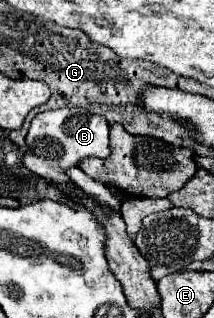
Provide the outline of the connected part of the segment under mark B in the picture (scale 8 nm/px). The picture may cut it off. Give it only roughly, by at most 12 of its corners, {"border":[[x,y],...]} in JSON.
{"border":[[86,109],[38,113],[24,165],[56,185],[110,155],[108,121]]}

